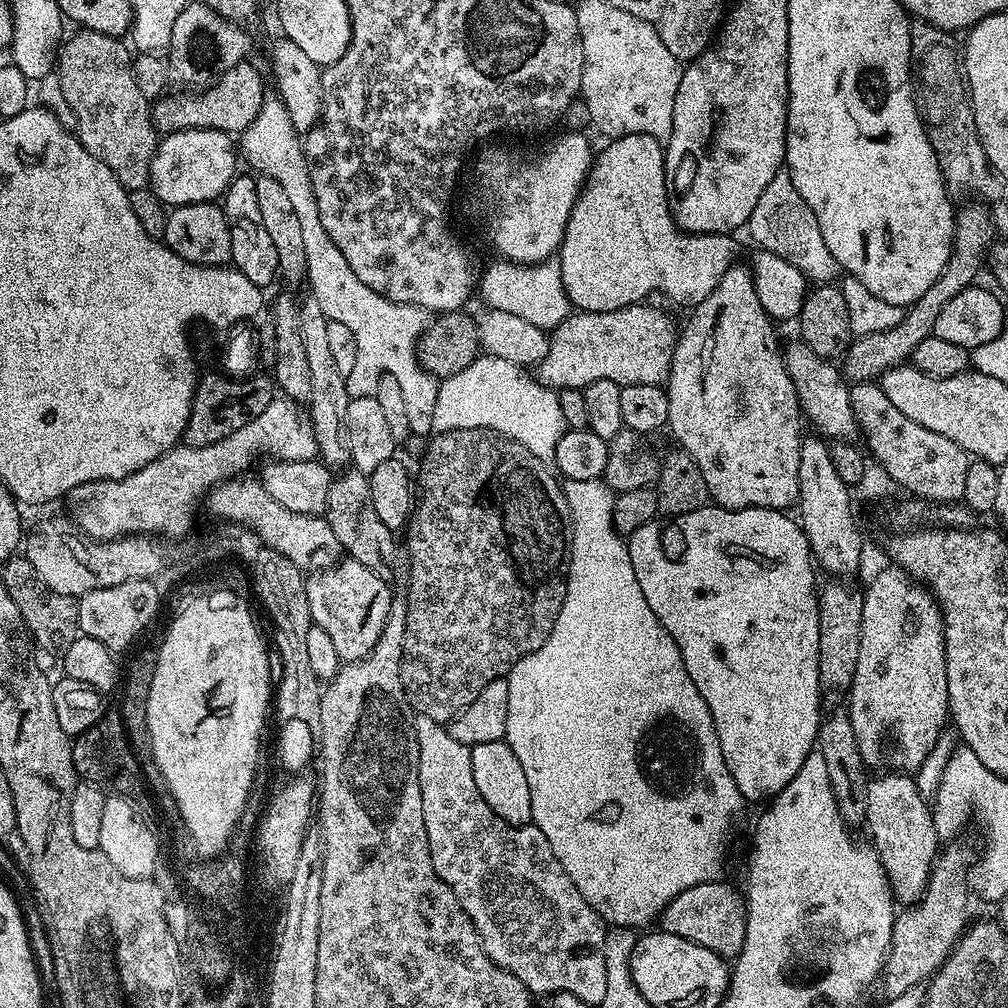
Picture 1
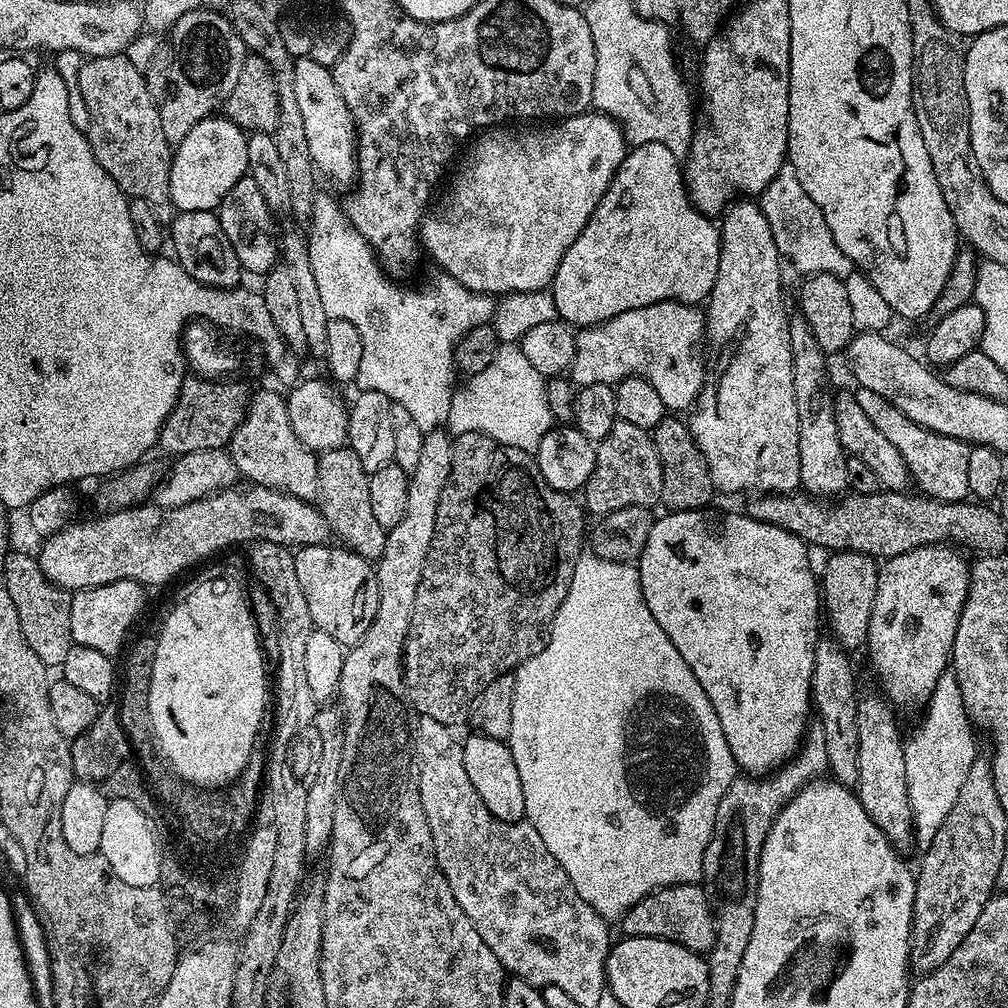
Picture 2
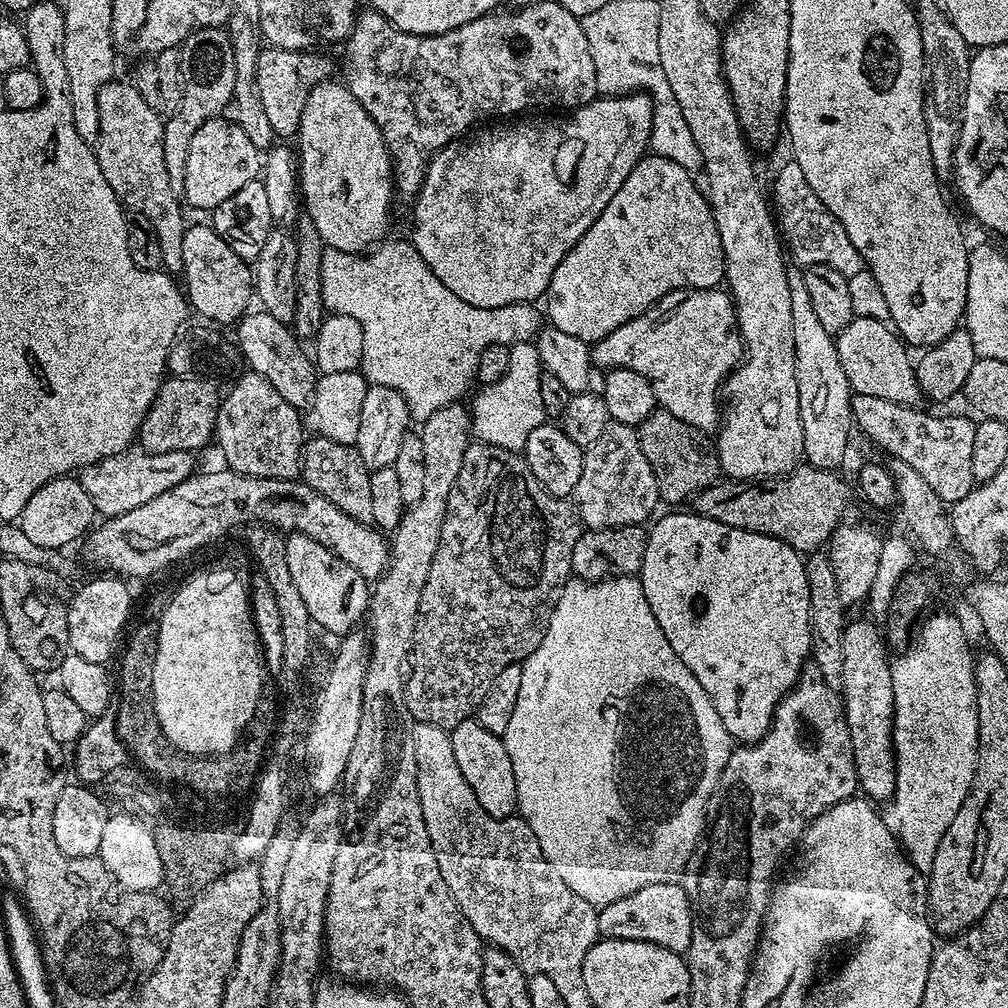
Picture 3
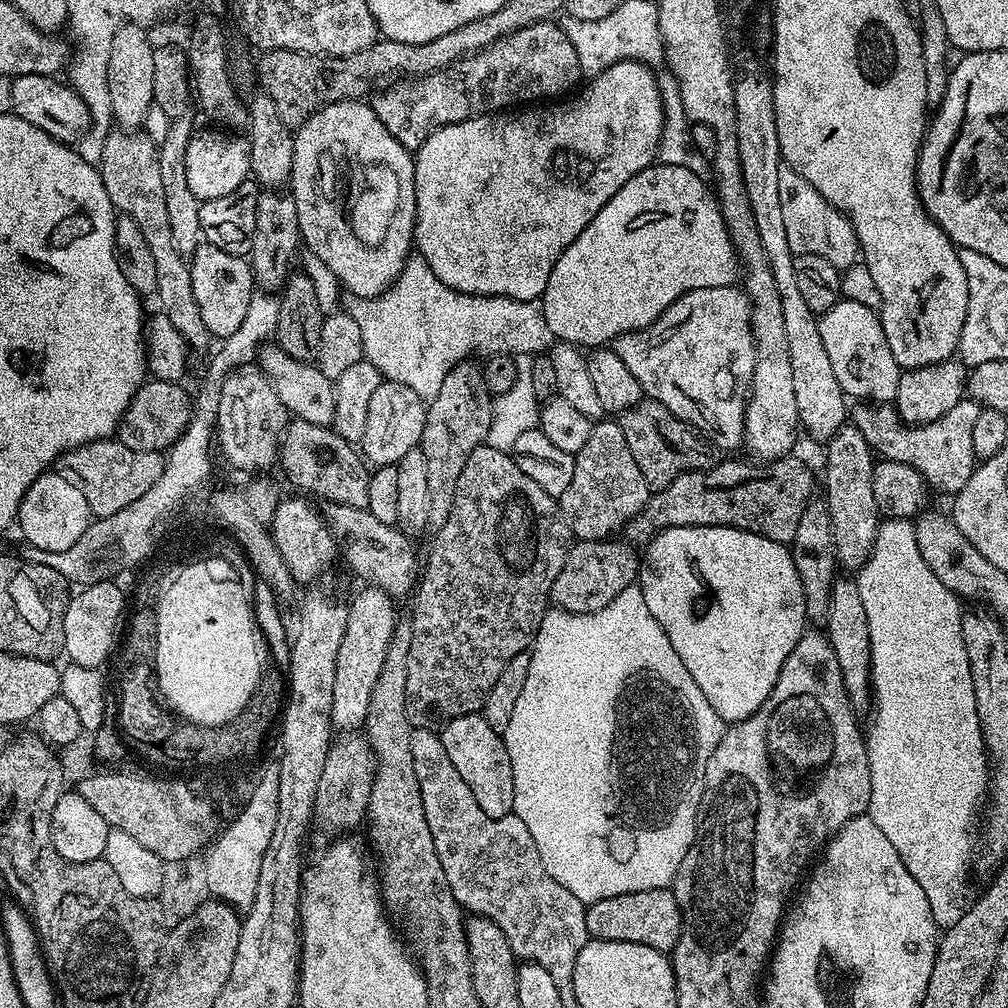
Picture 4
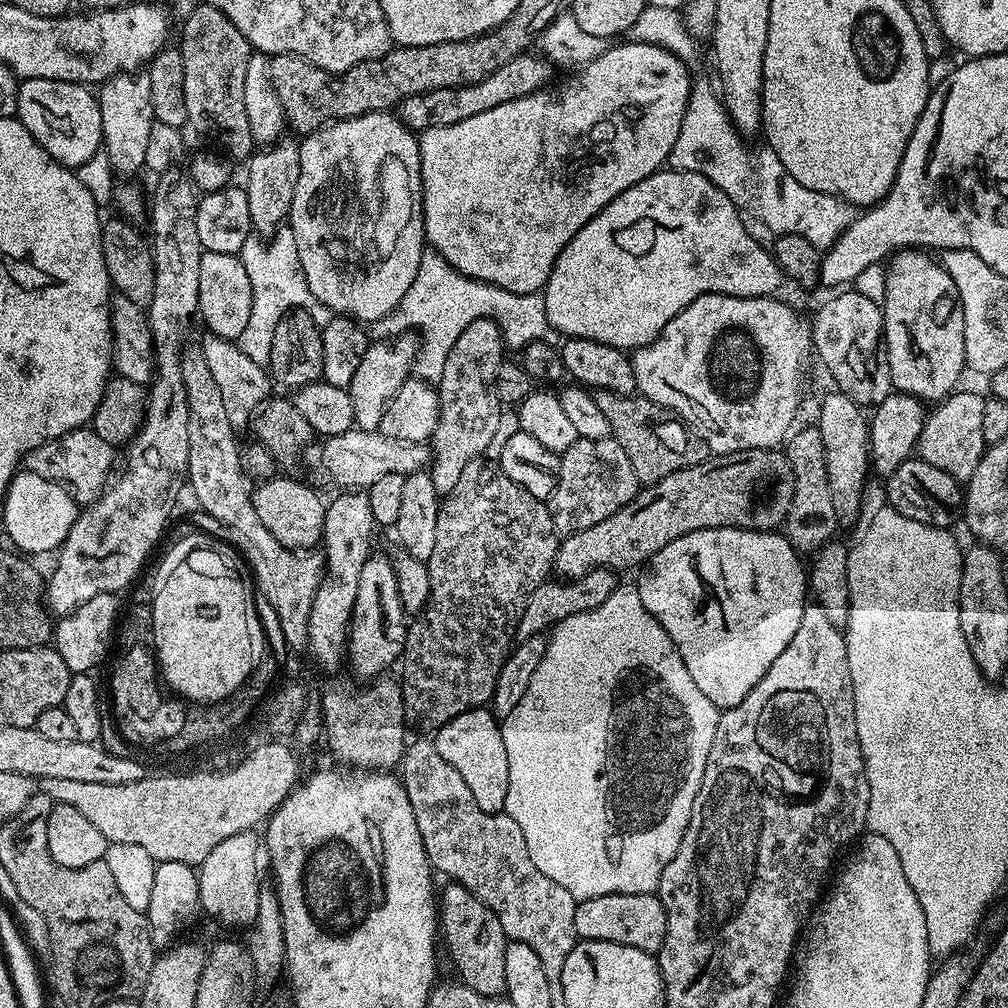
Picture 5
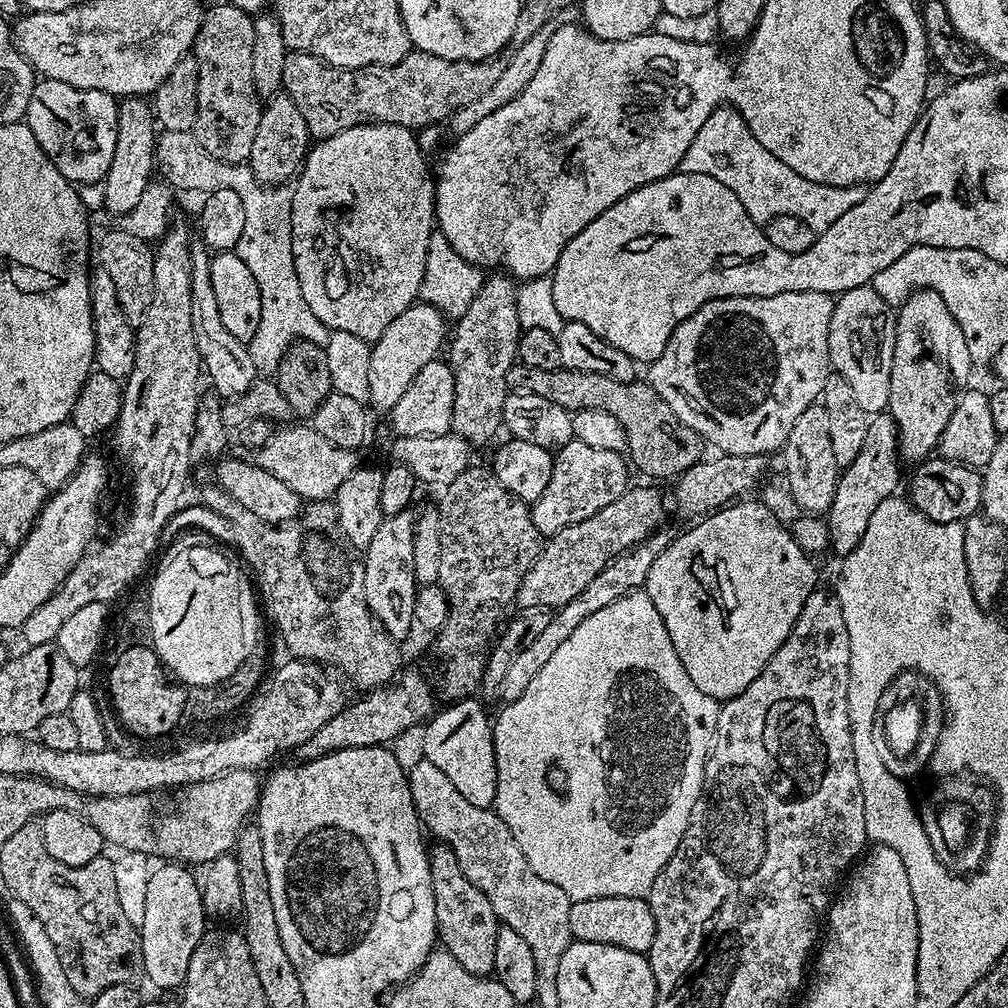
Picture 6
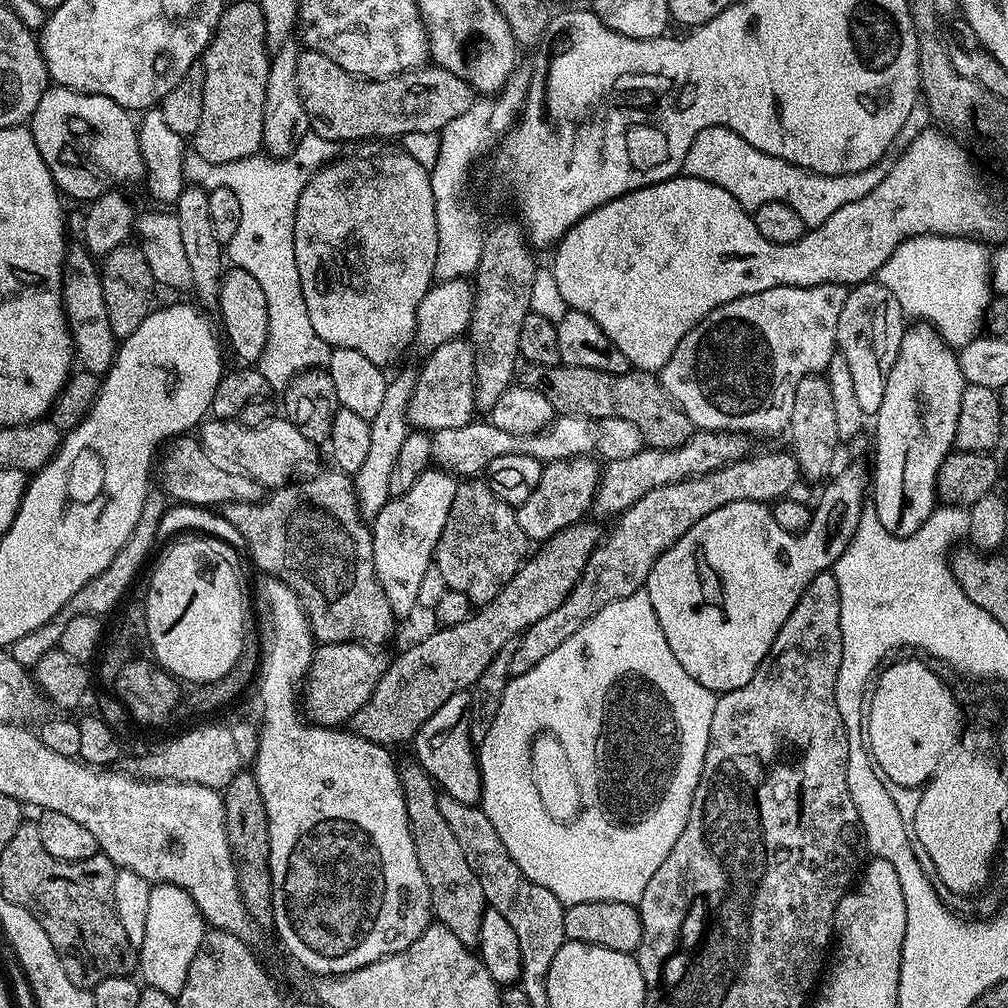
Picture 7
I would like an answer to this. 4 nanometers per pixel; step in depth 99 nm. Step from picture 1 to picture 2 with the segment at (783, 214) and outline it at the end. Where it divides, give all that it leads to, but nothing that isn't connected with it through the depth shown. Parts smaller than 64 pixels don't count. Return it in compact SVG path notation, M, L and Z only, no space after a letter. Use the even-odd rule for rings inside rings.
M785 163L780 169L778 177L779 187L784 187L784 236L782 232L782 252L788 260L808 276L817 276L818 274L834 274L838 279L844 281L851 276L854 271L852 259L848 253L838 250L838 242L834 242L834 234L830 234L830 226L826 226L826 218L822 210L802 190L802 182L798 182L798 172L794 166Z

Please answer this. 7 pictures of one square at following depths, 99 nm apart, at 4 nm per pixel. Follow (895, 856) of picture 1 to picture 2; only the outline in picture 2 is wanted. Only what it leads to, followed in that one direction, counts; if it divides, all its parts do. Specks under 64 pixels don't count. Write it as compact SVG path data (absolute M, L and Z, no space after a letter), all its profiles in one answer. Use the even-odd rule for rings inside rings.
M883 695L860 696L858 702L858 778L854 791L860 797L862 810L870 814L874 826L886 834L886 838L898 850L913 847L912 811L910 798L906 794L906 758L904 757L904 740L900 736L900 728L896 725L897 709Z

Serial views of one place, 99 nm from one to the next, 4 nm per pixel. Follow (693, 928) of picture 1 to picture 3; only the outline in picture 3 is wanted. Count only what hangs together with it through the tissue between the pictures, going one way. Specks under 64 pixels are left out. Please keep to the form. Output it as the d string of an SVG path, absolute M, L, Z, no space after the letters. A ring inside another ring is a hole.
M658 882L642 886L642 890L610 902L598 911L598 930L605 940L650 942L671 952L687 953L692 937L692 907L683 883Z

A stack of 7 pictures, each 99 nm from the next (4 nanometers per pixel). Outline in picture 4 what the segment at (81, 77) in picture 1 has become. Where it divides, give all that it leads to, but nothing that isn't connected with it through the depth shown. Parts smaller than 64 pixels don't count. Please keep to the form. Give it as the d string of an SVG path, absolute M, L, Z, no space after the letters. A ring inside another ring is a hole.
M113 130L106 138L106 146L102 148L102 158L98 165L102 186L106 186L106 194L110 194L110 202L117 213L134 218L146 237L146 243L150 245L154 270L158 273L154 296L160 299L159 311L170 318L171 325L180 332L193 353L207 353L210 337L202 322L202 310L198 310L198 301L194 299L192 270L186 256L176 248L174 238L171 237L159 154L159 147L143 130Z

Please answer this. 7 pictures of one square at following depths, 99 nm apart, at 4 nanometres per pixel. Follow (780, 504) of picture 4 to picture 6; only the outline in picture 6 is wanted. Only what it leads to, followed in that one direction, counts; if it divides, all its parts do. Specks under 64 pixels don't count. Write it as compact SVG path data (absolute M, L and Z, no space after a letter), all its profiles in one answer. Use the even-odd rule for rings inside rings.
M629 487L628 491L622 494L622 498L614 498L614 502L610 502L610 506L598 510L598 514L590 514L590 518L586 518L582 522L574 522L574 526L566 526L566 530L558 530L558 534L547 537L543 541L539 558L526 574L526 578L522 578L520 589L516 592L515 603L520 604L521 609L555 610L566 606L566 602L578 598L578 594L582 594L582 590L586 590L586 586L590 586L590 582L594 582L596 575L610 561L642 543L647 536L651 536L663 525L660 524L663 520L664 500L660 497L658 489Z

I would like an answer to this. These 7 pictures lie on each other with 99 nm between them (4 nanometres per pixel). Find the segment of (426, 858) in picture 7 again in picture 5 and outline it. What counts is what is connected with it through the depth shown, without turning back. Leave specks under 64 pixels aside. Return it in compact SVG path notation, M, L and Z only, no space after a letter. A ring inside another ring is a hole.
M455 882L445 883L444 893L438 896L438 928L442 942L452 954L459 983L465 984L483 996L504 996L506 993L506 946L509 938L502 930L502 922L466 886Z

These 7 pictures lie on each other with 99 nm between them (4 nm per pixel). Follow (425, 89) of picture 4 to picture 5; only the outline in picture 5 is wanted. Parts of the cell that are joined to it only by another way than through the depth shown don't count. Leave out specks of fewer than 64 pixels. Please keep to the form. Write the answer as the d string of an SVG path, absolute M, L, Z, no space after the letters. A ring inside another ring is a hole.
M525 54L506 62L506 66L494 70L494 74L477 84L467 84L464 88L443 88L406 98L398 106L398 116L406 127L417 134L427 128L462 122L462 118L474 118L474 114L482 114L482 110L494 110L494 106L502 106L502 102L522 98L545 87L552 76L552 70L554 64L551 60L539 54Z

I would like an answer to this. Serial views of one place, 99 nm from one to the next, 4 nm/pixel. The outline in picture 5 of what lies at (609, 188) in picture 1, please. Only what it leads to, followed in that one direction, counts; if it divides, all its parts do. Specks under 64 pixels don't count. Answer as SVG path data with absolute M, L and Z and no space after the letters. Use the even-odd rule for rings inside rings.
M683 170L655 172L642 178L642 182L630 186L630 190L618 194L618 198L614 198L594 218L590 218L590 222L586 222L586 226L582 226L582 230L578 230L578 234L574 234L574 238L562 250L562 254L558 254L558 258L554 262L554 270L542 289L542 295L546 302L546 318L550 318L557 333L564 338L595 340L621 350L635 350L654 342L654 338L658 338L658 334L662 334L666 322L670 322L670 318L674 318L674 314L686 310L686 306L690 306L690 302L694 302L694 298L699 296L713 292L723 296L772 296L779 293L776 291L780 288L782 273L775 255L769 249L767 252L748 233L748 228L742 221L736 220L739 218L740 212L734 205L728 204L728 200L724 196L727 195L722 194L721 188L714 182L706 180L702 174Z

